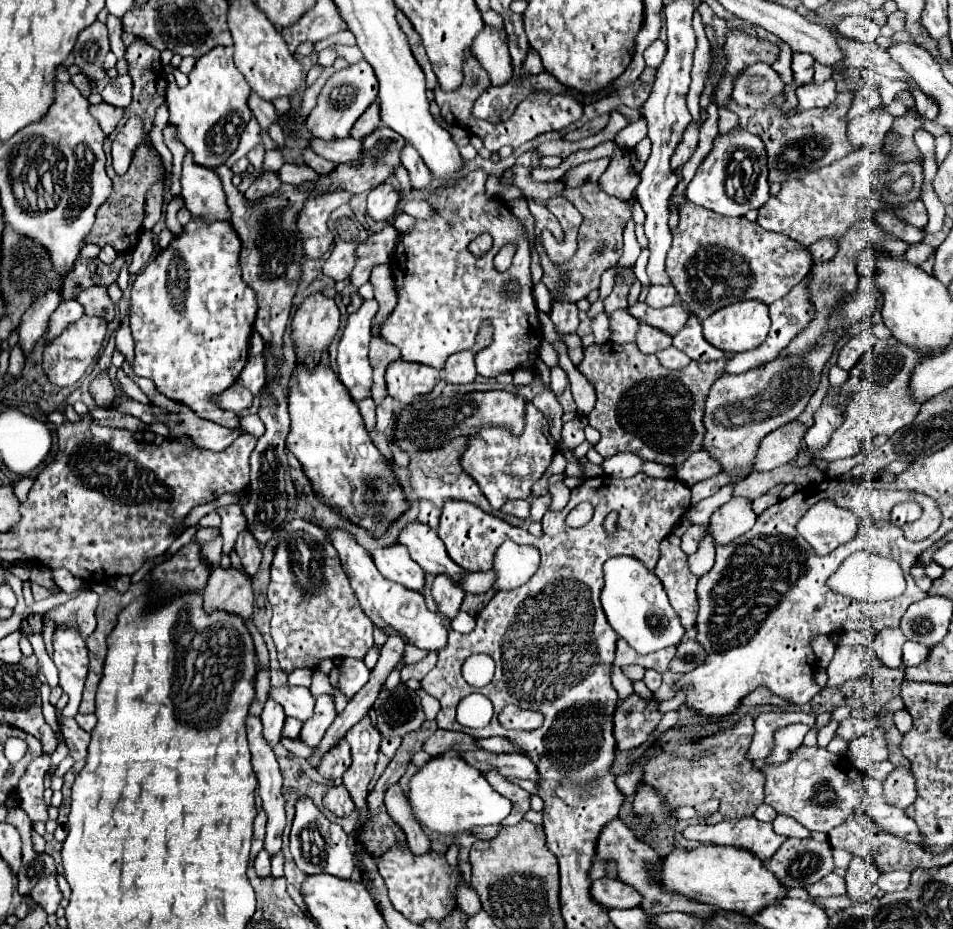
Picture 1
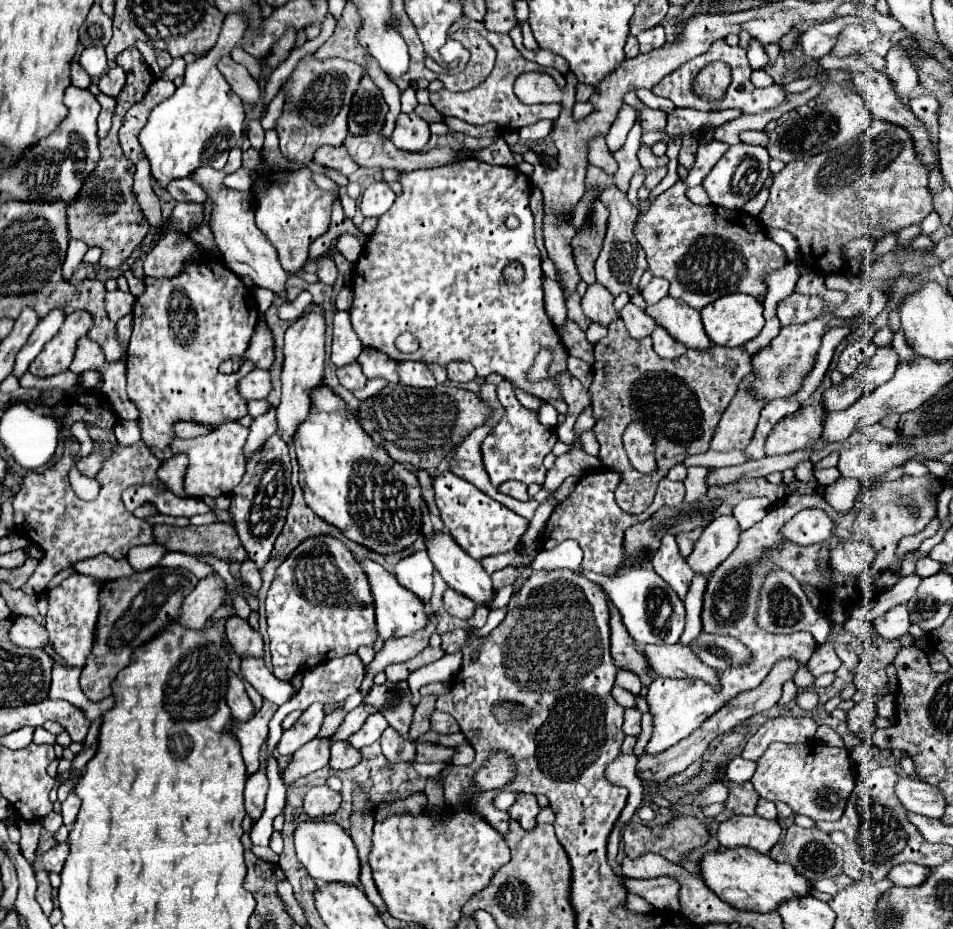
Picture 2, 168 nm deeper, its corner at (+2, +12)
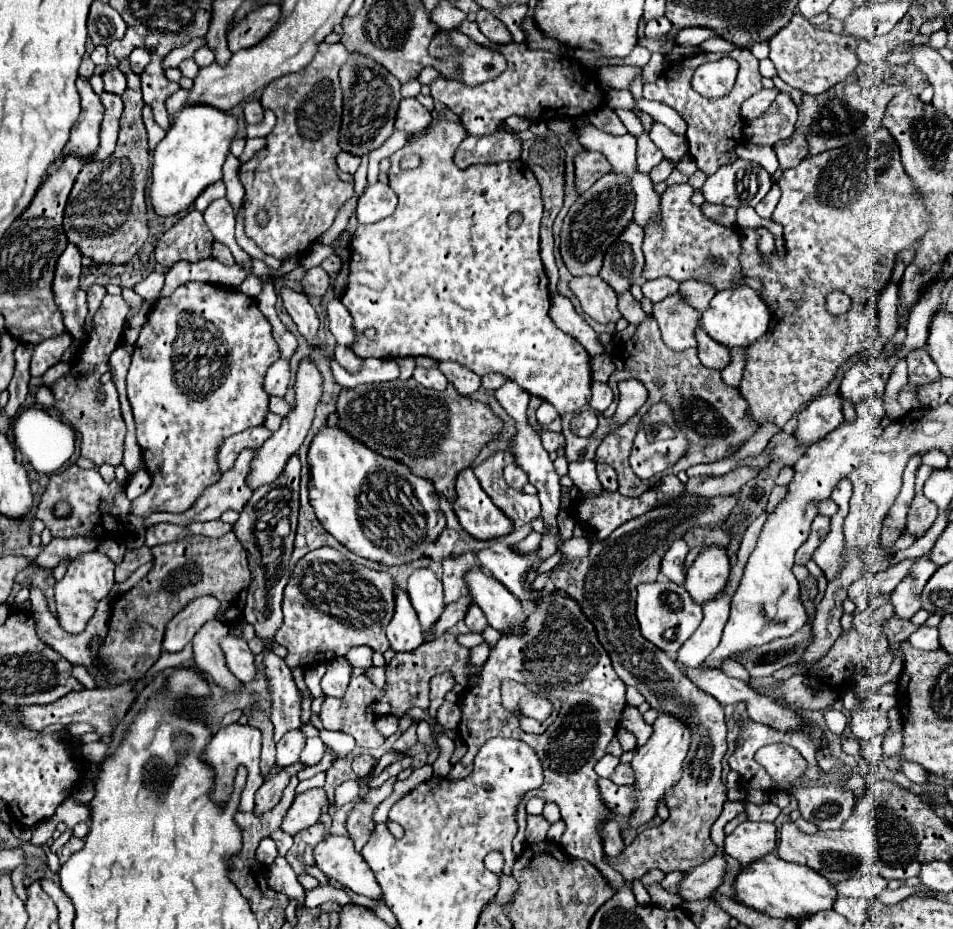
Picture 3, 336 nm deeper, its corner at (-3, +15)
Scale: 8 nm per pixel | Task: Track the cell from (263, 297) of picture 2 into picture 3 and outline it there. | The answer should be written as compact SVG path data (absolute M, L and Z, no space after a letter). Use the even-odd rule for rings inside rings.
M248 276L240 286L238 290L252 296L252 298L258 298L262 294L262 288L264 288L264 282L258 278L258 276Z

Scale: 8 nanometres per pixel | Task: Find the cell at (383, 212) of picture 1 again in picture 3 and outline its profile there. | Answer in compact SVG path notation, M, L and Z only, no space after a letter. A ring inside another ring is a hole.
M376 182L374 186L368 186L366 192L358 198L356 218L360 224L374 224L390 216L396 204L398 204L398 196L394 196L394 190L388 184Z

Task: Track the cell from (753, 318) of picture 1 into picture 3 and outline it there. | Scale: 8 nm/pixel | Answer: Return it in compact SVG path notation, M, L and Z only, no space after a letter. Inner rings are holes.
M738 286L732 290L718 292L708 310L700 316L700 326L712 336L716 342L732 348L732 346L750 346L754 340L766 334L766 328L770 324L770 312L766 304L760 300L760 296L750 286Z

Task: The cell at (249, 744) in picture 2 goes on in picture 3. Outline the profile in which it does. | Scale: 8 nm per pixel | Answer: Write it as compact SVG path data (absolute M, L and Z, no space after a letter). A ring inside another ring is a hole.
M228 724L228 726L222 726L212 742L210 742L210 748L204 750L202 754L202 760L212 764L214 766L214 772L216 772L216 792L214 792L214 800L226 800L226 796L230 794L232 790L232 780L234 780L234 774L236 774L236 768L240 764L244 764L248 768L248 782L246 782L246 788L242 790L242 798L240 798L240 812L252 812L254 810L254 794L256 790L262 786L262 776L260 776L260 744L262 744L262 732L258 732L258 728L250 728L248 724Z

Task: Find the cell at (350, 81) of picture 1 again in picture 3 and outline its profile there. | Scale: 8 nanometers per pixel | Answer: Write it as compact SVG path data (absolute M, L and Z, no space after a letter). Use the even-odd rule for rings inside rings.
M320 42L314 60L302 72L286 74L270 82L262 92L262 106L270 108L276 114L278 122L268 134L266 148L258 150L246 164L240 166L238 178L246 188L246 236L252 238L268 256L274 256L280 262L286 258L300 258L332 226L346 200L354 196L354 186L340 180L336 168L336 156L340 154L338 132L342 126L342 86L338 72L346 60L348 50L342 44ZM258 212L266 212L268 216L268 222L264 226L256 218Z

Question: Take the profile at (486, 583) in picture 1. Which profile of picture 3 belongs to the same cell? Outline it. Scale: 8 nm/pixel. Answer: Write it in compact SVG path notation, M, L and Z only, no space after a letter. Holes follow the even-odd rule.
M530 532L524 540L520 540L518 544L514 544L512 550L518 552L518 554L522 554L522 556L532 556L534 552L540 550L540 542L542 542L542 534Z

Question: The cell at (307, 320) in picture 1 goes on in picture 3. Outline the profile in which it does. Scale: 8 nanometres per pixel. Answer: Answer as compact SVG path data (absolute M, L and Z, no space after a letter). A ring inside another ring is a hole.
M302 358L300 364L298 364L298 372L296 372L296 382L294 382L294 392L296 392L296 404L294 408L282 418L282 424L276 432L272 432L270 440L266 440L266 444L262 444L262 448L258 450L254 462L252 462L252 472L248 476L248 486L254 490L262 484L272 484L278 474L282 472L286 460L298 452L300 444L304 442L310 426L312 426L312 420L314 420L314 410L316 410L316 404L320 402L322 398L322 384L324 384L324 378L318 370L318 366L310 360L310 358Z

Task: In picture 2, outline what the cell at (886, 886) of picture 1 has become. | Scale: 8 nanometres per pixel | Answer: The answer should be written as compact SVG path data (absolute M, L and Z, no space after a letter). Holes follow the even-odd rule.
M905 863L901 867L893 867L893 871L889 873L889 879L895 885L901 885L901 887L919 887L919 885L925 883L929 873L931 873L929 867L915 865L915 863Z

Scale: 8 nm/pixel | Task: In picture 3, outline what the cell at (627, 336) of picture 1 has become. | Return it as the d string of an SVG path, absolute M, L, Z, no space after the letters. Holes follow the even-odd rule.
M580 276L570 282L572 292L582 304L582 310L596 322L616 322L622 314L618 312L618 294L600 276Z

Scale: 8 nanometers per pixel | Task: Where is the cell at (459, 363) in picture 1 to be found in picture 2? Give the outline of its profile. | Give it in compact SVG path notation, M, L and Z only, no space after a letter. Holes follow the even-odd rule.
M449 363L447 365L447 377L453 383L469 383L477 375L475 375L475 371L473 371L473 367L469 363Z

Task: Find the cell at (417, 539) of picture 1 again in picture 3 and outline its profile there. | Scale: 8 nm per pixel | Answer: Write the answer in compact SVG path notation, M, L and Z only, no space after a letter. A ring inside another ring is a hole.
M474 566L466 570L466 586L470 588L472 600L482 608L488 618L488 624L494 626L502 634L512 634L524 628L526 612L520 600L514 600L494 576L486 574L484 568Z

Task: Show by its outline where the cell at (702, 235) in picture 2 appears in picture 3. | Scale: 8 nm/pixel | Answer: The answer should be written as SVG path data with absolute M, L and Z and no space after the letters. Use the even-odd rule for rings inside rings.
M690 184L668 186L666 192L660 194L660 218L656 222L648 222L644 226L644 256L646 268L644 278L660 278L670 276L676 282L698 280L704 284L712 284L716 292L742 286L746 276L742 276L742 242L738 226L722 226L710 218L706 218L700 206L692 204L694 188Z

